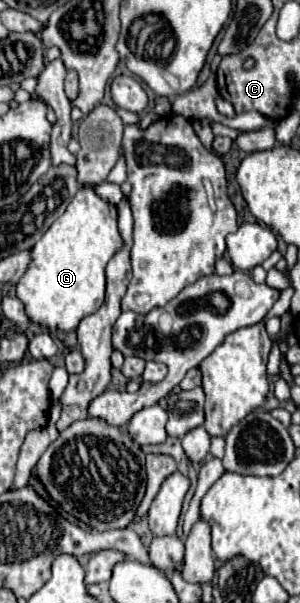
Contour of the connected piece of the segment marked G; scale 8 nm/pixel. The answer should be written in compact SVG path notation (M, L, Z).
M82 187L76 193L76 197L66 207L66 211L52 223L52 227L42 235L42 239L32 247L32 263L16 285L16 295L24 303L30 321L48 329L76 331L78 323L84 317L100 309L100 305L104 303L104 289L106 289L106 275L104 275L106 263L122 247L116 221L118 221L116 207L100 199L92 187Z

